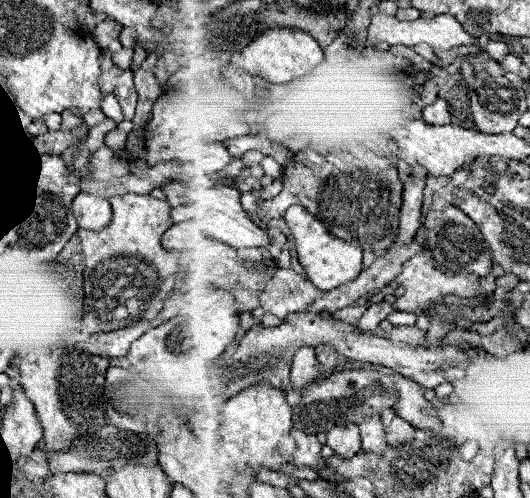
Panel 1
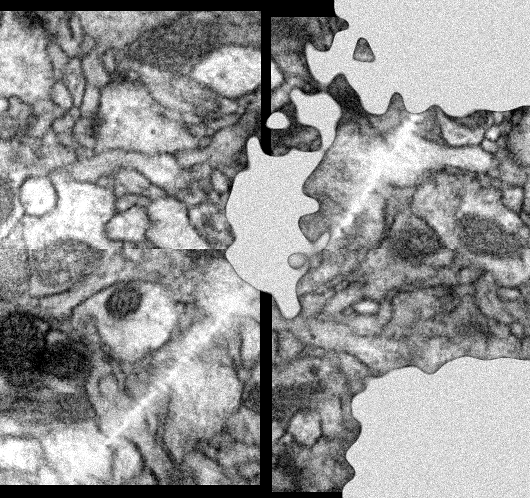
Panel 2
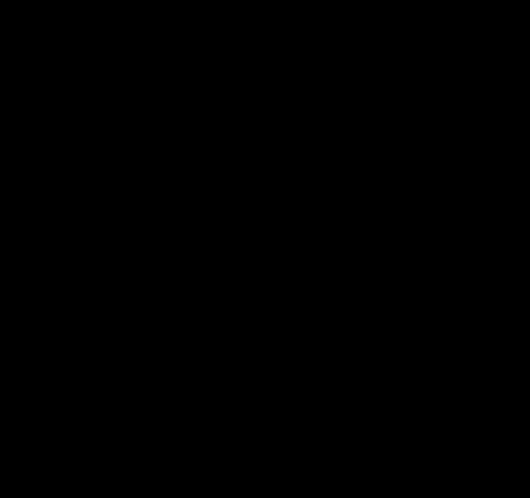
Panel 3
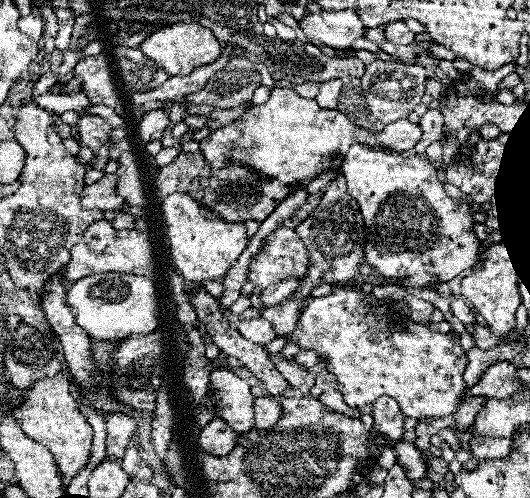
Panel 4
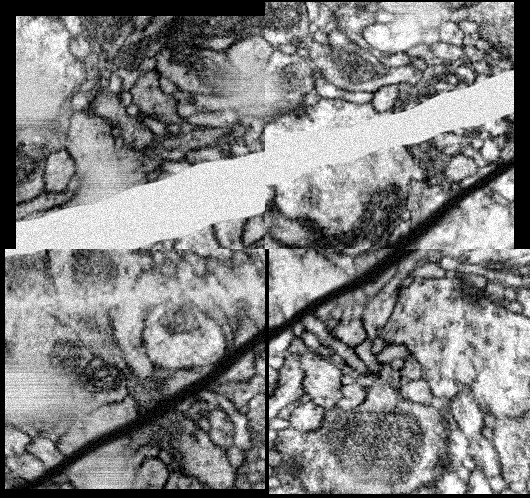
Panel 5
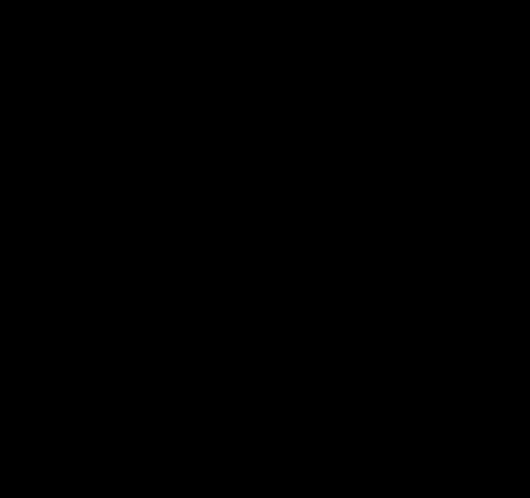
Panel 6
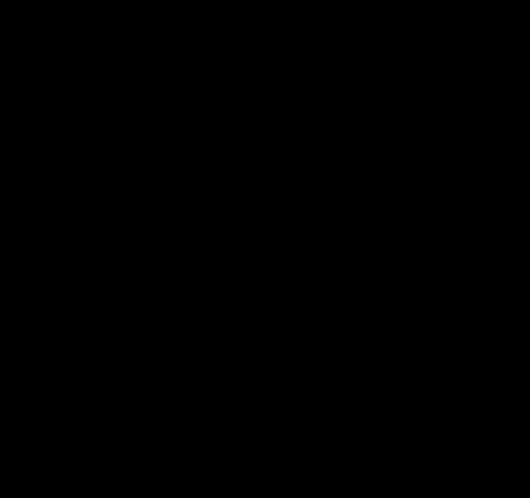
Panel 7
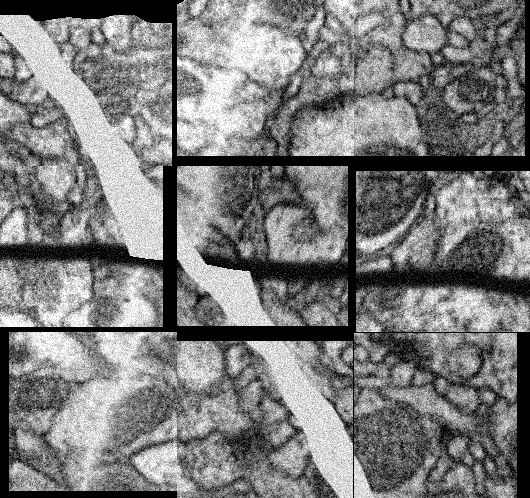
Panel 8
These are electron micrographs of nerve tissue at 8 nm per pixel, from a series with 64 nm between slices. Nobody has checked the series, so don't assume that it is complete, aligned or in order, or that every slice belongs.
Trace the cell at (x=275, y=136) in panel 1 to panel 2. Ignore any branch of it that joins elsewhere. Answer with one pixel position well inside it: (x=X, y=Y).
(x=228, y=142)

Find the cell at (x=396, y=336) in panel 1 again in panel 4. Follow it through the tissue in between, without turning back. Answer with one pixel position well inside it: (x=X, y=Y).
(x=258, y=331)

